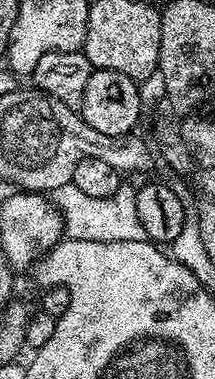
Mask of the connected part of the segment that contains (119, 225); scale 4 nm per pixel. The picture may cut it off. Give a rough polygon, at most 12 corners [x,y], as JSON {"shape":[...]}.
{"shape":[[54,189],[70,241],[146,240],[137,189],[95,199]]}

